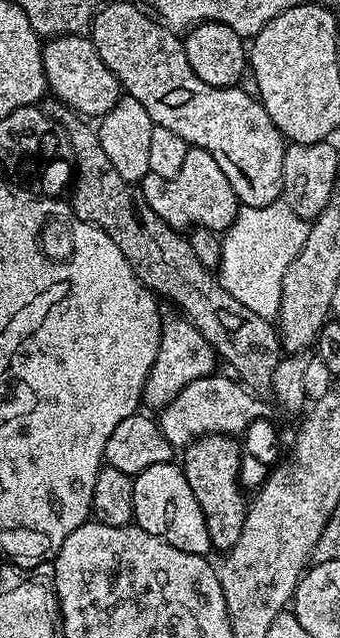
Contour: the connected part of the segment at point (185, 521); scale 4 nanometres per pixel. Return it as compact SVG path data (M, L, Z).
M174 461L153 464L153 468L145 468L145 472L134 475L133 508L134 525L173 544L173 548L204 556L212 553L209 528L205 528L207 518L201 512L201 504L197 504L197 496L193 496L193 488L189 488L189 480L185 480L182 469Z

